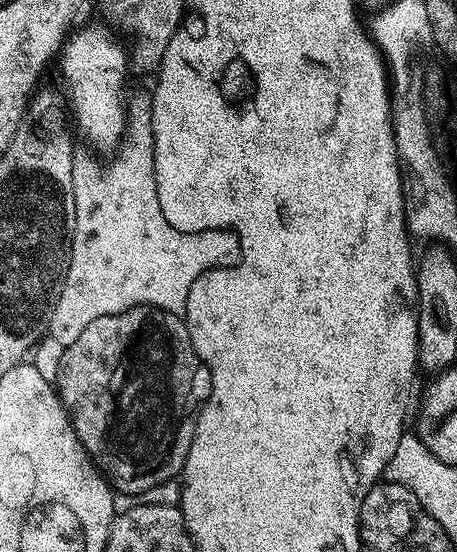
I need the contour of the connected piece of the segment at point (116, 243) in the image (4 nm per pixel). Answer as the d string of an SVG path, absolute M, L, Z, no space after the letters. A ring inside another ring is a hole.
M149 94L129 100L126 132L118 147L122 148L111 163L79 154L72 165L76 221L69 245L70 264L48 328L49 338L54 338L59 348L72 345L96 317L133 307L185 312L192 281L206 271L235 267L242 261L242 242L233 230L183 229L171 222L160 205L156 197L150 100Z

